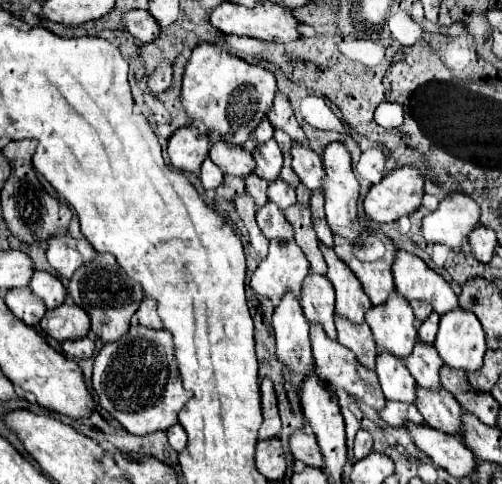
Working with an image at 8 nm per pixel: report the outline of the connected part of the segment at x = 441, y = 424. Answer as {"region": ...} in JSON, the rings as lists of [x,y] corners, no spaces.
{"region":[[[418,387],[416,407],[422,413],[426,425],[430,425],[432,429],[438,429],[448,435],[462,435],[464,411],[446,389],[440,389],[440,393],[424,393],[424,389]]]}

